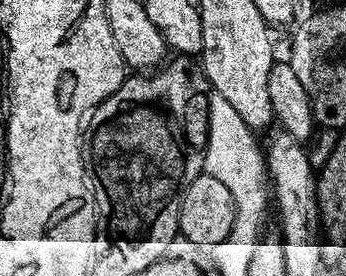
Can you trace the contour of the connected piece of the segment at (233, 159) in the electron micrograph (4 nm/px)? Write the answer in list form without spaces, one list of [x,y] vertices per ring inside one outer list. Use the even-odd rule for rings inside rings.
[[[211,94],[210,97],[210,128],[206,138],[204,152],[205,174],[216,177],[223,185],[228,185],[228,193],[232,193],[234,214],[239,220],[254,219],[268,203],[268,174],[260,143],[254,140],[255,132],[224,101],[224,97]]]

